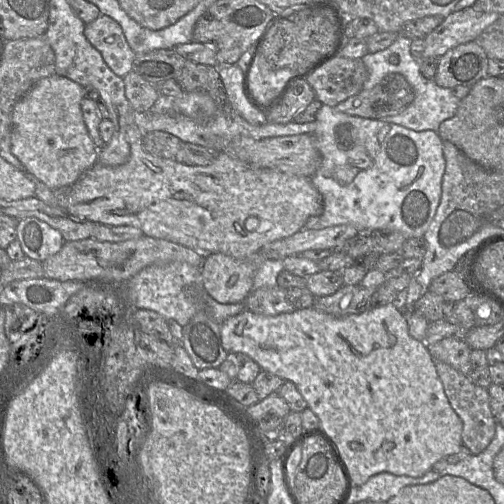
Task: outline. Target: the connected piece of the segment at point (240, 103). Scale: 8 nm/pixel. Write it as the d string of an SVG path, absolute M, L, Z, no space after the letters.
M237 64L218 66L218 72L231 109L252 125L268 123L263 112L255 107L246 96L245 84L247 74L243 73Z

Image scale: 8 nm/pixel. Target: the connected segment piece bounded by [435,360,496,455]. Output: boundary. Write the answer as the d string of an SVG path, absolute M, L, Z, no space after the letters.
M435 360L438 376L453 410L462 421L462 443L472 455L483 452L491 443L496 432L496 418L490 408L488 390L473 384L469 378L449 364Z

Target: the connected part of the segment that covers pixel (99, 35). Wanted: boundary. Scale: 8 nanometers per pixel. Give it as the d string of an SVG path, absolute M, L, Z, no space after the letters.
M99 15L94 21L85 24L84 35L117 76L123 78L132 71L136 54L130 48L121 26L114 19Z

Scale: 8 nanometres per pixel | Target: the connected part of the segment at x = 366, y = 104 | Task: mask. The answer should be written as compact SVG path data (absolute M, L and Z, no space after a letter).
M390 73L373 88L362 89L334 108L351 116L380 120L404 112L414 98L415 91L406 78Z

